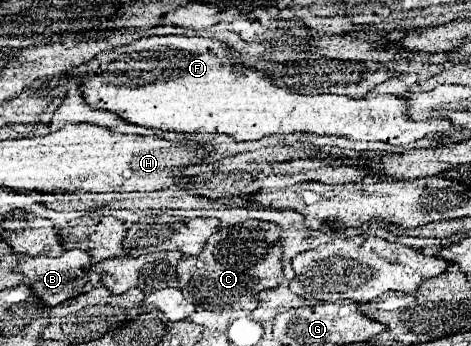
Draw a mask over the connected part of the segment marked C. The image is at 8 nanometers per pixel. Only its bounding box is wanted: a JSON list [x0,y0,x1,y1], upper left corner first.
[177,220,283,310]

